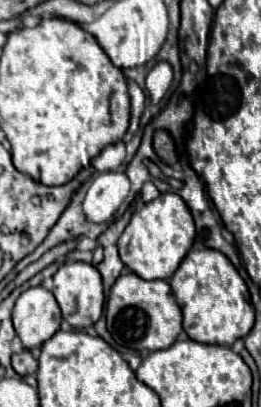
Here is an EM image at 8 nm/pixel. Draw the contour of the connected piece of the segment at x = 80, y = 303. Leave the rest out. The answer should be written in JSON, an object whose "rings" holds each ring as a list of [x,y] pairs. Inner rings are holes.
{"rings":[[[68,262],[64,264],[56,274],[54,274],[54,290],[52,290],[60,310],[62,318],[72,326],[72,328],[88,328],[98,322],[102,316],[106,297],[103,289],[100,272],[86,262]]]}

